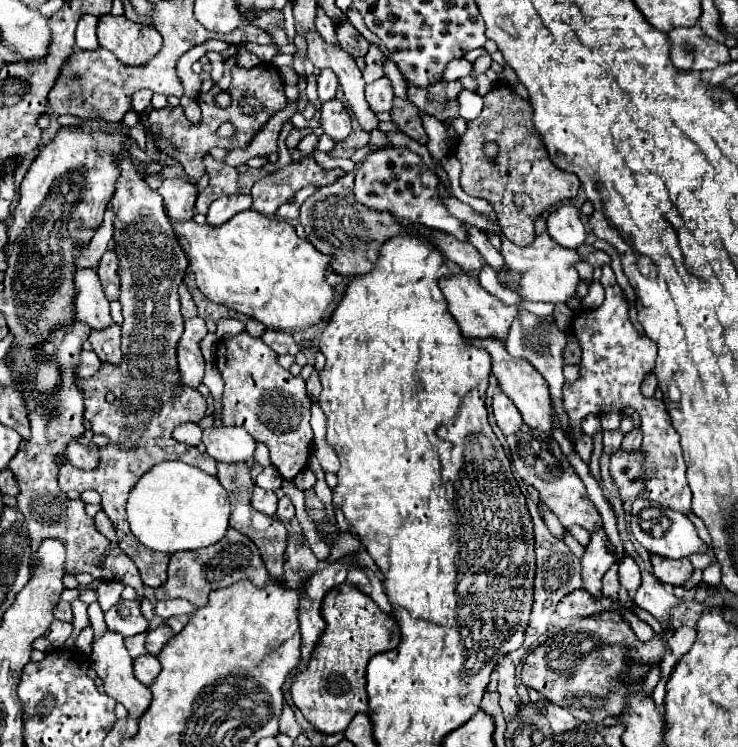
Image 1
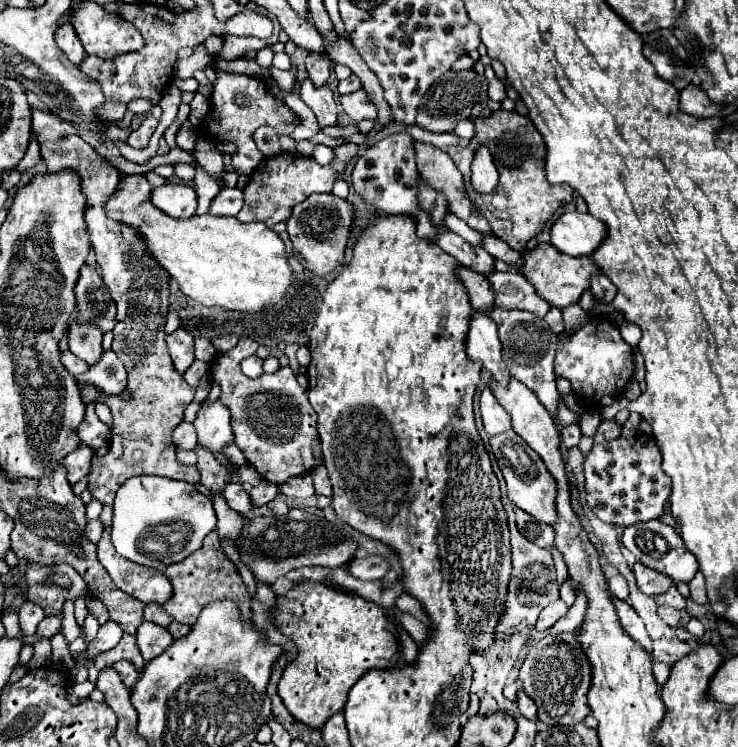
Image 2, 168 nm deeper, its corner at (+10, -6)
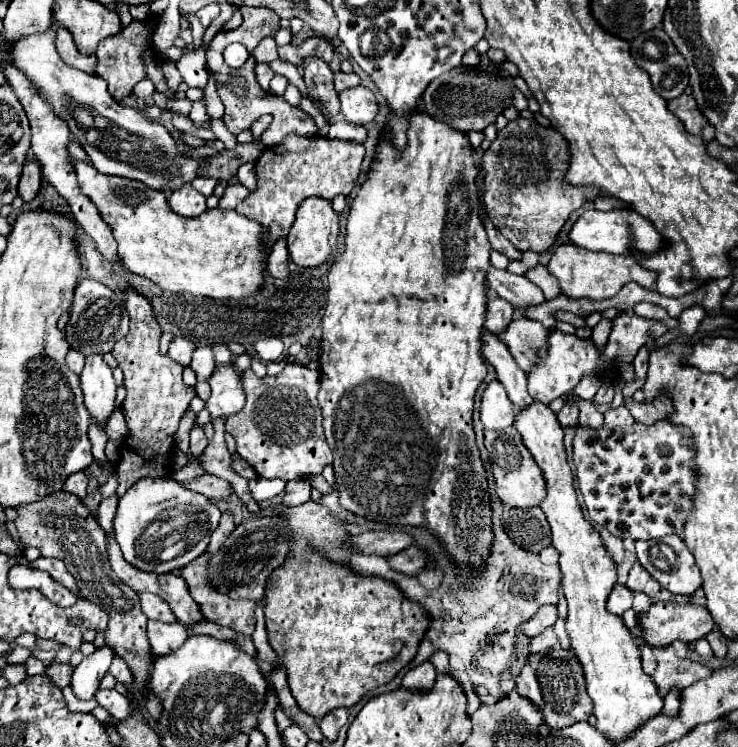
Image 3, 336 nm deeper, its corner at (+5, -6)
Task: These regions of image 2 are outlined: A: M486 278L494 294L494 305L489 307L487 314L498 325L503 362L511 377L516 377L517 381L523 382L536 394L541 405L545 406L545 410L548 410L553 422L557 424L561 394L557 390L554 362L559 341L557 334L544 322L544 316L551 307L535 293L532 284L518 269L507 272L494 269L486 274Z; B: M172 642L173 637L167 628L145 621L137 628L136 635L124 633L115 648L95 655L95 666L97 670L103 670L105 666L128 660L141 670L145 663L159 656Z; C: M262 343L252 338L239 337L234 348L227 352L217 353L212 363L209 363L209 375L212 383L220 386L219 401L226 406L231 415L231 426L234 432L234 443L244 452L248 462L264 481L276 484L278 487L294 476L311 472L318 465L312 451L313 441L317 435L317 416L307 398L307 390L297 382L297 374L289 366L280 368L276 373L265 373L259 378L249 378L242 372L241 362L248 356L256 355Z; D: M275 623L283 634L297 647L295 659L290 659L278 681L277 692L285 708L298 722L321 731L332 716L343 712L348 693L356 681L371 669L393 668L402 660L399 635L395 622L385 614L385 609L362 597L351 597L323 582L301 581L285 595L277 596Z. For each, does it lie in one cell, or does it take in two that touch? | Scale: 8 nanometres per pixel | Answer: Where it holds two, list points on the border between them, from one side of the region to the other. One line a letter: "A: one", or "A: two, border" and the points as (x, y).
A: two, border (494, 305), (531, 311), (543, 319)
B: two, border (135, 635), (136, 645), (145, 662)
C: one
D: one

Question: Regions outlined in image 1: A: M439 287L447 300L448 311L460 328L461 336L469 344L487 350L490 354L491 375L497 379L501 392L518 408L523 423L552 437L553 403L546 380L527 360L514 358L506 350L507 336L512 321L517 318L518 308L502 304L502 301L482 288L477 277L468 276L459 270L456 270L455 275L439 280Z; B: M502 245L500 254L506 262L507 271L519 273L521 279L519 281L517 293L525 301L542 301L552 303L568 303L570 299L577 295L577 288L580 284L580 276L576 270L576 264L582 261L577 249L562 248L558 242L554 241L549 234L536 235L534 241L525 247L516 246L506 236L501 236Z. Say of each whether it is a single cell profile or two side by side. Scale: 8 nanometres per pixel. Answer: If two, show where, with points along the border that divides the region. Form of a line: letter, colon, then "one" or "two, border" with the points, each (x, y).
A: two, border (468, 341), (471, 338), (493, 337), (504, 345)
B: one

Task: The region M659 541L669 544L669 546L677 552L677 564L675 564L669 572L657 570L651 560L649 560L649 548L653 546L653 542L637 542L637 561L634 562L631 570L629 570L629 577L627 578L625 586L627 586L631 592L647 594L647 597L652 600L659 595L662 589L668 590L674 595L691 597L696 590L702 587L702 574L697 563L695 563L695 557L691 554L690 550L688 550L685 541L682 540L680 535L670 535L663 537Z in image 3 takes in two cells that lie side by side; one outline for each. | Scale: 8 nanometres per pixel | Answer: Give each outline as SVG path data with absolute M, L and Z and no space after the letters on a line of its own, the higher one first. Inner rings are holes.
M670 535L659 541L669 544L677 552L677 564L669 572L657 570L649 560L649 548L653 546L653 542L637 542L637 561L647 570L650 577L657 581L661 589L674 595L691 597L702 587L702 574L695 563L695 557L680 535Z
M638 561L634 562L628 575L629 577L625 586L631 592L642 592L643 594L647 594L648 598L654 600L662 590L657 581L654 581L654 578L650 577L650 574Z

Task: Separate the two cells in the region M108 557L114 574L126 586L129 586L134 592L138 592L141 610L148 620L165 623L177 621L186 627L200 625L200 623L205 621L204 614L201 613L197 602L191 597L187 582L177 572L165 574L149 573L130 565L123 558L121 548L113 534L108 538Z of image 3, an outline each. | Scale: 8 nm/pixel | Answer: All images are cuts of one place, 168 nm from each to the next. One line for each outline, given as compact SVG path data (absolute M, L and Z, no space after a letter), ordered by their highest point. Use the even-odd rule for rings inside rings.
M113 534L108 538L108 557L114 574L117 575L126 586L129 586L134 592L150 592L165 600L171 612L175 615L176 621L180 622L181 625L190 627L200 625L200 623L205 621L206 618L204 614L201 613L197 602L191 597L187 582L185 582L182 576L177 572L165 574L149 573L144 570L139 570L136 566L130 565L129 562L123 558L121 548Z
M140 592L138 595L141 610L148 620L165 623L176 621L175 615L173 615L165 600L150 592Z

